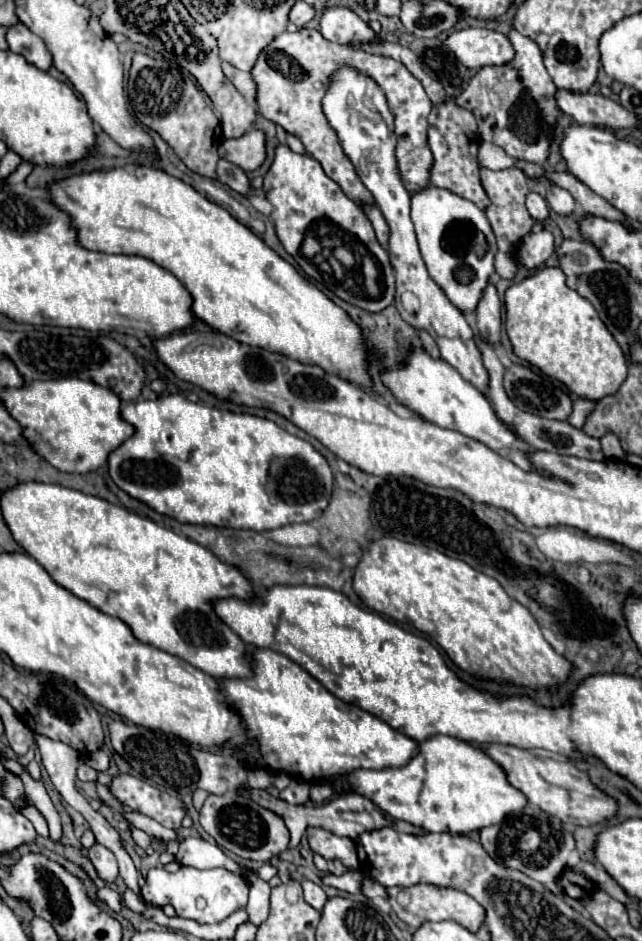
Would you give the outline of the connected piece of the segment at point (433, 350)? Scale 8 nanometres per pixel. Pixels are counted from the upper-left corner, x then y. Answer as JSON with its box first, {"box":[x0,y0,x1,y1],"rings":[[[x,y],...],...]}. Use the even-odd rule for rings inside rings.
{"box":[419,331,439,359],"rings":[[[419,331],[419,339],[421,339],[421,345],[423,345],[423,349],[425,349],[425,351],[427,351],[431,357],[439,359],[439,349],[437,349],[437,345],[435,345],[433,337],[431,337],[427,331]]]}

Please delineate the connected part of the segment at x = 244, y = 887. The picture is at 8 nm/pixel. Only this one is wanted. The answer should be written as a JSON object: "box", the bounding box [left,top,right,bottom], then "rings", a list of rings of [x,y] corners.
{"box":[141,865,249,923],"rings":[[[181,865],[181,869],[175,873],[165,873],[165,869],[155,867],[149,871],[145,881],[147,883],[141,887],[141,895],[145,903],[157,907],[173,905],[179,917],[193,919],[197,923],[221,923],[231,913],[247,905],[247,893],[249,893],[247,879],[227,871],[225,867],[199,871],[195,867]]]}

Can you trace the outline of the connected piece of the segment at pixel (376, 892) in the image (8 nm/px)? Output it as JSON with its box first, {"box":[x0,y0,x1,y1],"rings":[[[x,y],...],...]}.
{"box":[363,879,387,899],"rings":[[[365,879],[365,881],[363,881],[363,895],[369,897],[369,899],[373,899],[373,897],[383,897],[383,899],[387,899],[385,887],[383,887],[381,883],[373,881],[373,879]]]}

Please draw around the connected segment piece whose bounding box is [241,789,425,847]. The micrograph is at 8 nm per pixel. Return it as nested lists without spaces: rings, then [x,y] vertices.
[[[251,789],[249,793],[241,791],[241,793],[243,793],[243,795],[249,795],[255,803],[259,803],[261,807],[277,813],[277,815],[285,821],[285,825],[287,825],[287,829],[289,829],[289,833],[291,833],[289,847],[297,847],[297,845],[299,845],[299,841],[301,841],[301,837],[303,837],[303,833],[305,833],[305,829],[307,829],[309,825],[311,825],[311,827],[327,829],[327,831],[331,831],[331,833],[335,833],[335,835],[349,837],[349,839],[357,839],[361,833],[373,831],[373,829],[381,829],[381,827],[385,827],[385,825],[391,825],[393,829],[403,831],[403,833],[415,833],[415,835],[425,833],[425,831],[419,829],[419,827],[413,827],[413,825],[409,825],[409,823],[405,823],[405,821],[393,819],[393,817],[387,815],[383,809],[379,809],[373,801],[369,801],[367,797],[357,795],[357,793],[347,793],[347,795],[341,795],[341,797],[337,797],[337,799],[331,799],[331,801],[325,803],[325,805],[311,805],[311,807],[309,807],[309,805],[289,805],[287,801],[283,801],[283,799],[279,799],[279,797],[273,797],[273,795],[269,795],[267,791],[261,791],[261,789]]]

